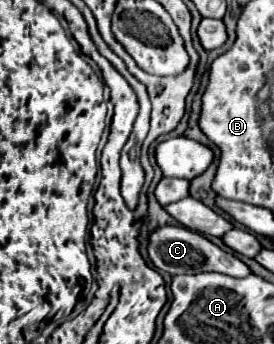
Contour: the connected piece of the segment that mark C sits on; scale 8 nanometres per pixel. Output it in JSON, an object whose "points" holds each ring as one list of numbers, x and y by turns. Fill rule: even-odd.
{"points":[[162,226,156,232,150,234,150,246,148,256,156,270,168,272,168,274,198,274,198,272,220,272,234,278,246,278,250,274,250,268,228,250,222,250,214,242,210,242,204,234,192,232,184,226]]}

